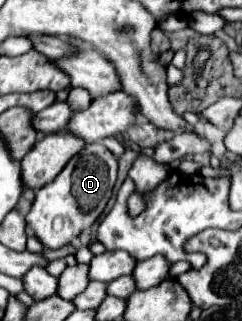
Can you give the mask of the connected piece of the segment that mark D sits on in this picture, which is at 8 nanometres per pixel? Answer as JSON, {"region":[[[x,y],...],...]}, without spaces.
{"region":[[[89,144],[77,156],[73,156],[61,174],[37,190],[35,202],[25,216],[27,226],[35,232],[37,240],[49,248],[57,250],[69,246],[71,240],[79,238],[79,234],[91,228],[101,212],[105,210],[113,186],[117,180],[117,156],[111,154],[103,144]]]}

